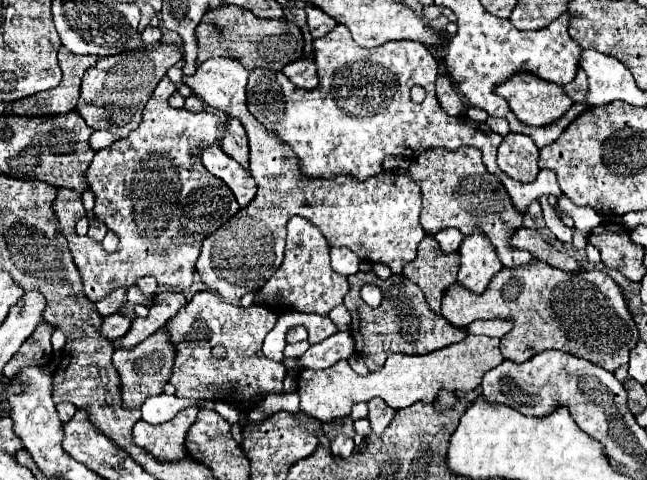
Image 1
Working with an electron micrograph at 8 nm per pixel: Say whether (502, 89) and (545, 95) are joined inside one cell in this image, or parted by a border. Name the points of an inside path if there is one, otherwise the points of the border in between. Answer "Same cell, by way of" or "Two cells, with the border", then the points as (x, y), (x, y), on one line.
Same cell, by way of (533, 89)

